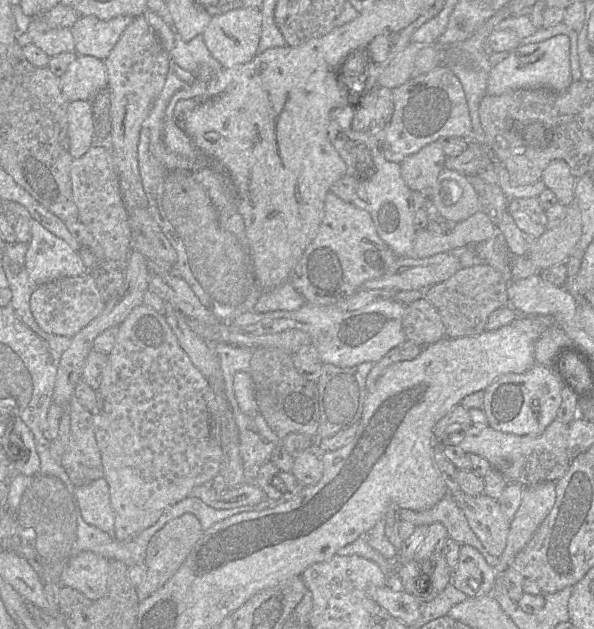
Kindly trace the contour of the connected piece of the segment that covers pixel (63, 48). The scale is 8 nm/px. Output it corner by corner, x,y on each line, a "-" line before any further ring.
36,16
32,18
28,30
31,43
42,49
49,57
64,52
75,52
75,42
70,28
50,28

